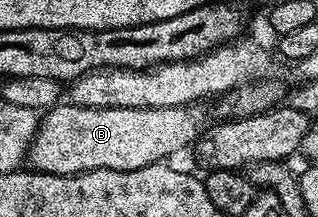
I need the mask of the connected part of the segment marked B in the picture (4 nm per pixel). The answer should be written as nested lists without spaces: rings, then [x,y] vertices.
[[[61,102],[48,109],[28,152],[34,171],[75,176],[93,169],[137,170],[158,164],[183,148],[187,149],[203,132],[206,122],[197,106],[133,108],[79,107]]]

